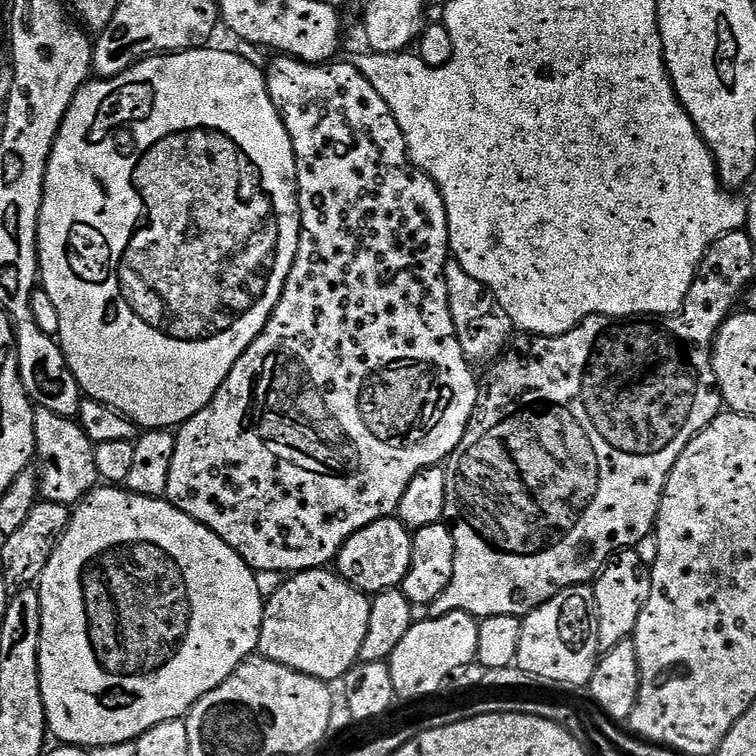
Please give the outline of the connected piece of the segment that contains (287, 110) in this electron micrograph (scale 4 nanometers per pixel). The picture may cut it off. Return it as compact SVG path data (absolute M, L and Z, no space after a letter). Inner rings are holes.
M285 54L275 57L266 68L266 79L268 82L268 93L274 102L274 106L280 111L282 122L290 134L290 142L296 159L296 190L300 198L300 241L298 242L298 254L294 258L294 266L284 283L284 289L280 300L273 310L272 316L266 322L264 329L258 334L258 338L238 358L238 362L230 370L230 374L222 382L220 389L214 394L214 398L198 414L194 414L186 423L179 425L175 433L176 445L174 446L173 461L170 462L169 484L166 493L168 503L178 510L182 510L190 518L194 518L202 526L206 526L222 542L226 542L237 552L248 564L249 568L256 572L274 570L285 574L308 572L312 568L322 568L331 565L336 555L342 550L342 546L358 530L370 526L379 520L386 520L396 516L396 507L402 502L402 494L406 494L406 486L410 486L410 478L418 474L424 468L431 468L447 461L452 452L462 442L462 438L468 429L470 418L476 409L476 393L478 391L478 376L472 373L473 365L464 356L462 346L459 345L458 334L455 330L454 318L451 317L450 298L447 296L447 280L444 277L447 262L450 259L448 247L448 215L444 199L440 193L440 187L428 177L423 170L416 167L408 155L408 143L398 126L394 122L394 114L390 114L390 106L382 102L382 94L370 86L370 82L356 68L355 63L336 64L337 62L325 62L322 64L306 64L303 60L297 60Z

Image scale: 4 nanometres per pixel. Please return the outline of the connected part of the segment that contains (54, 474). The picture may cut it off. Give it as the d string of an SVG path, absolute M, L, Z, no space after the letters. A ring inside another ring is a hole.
M37 407L34 411L34 438L34 460L40 473L40 494L43 499L75 506L101 483L98 465L94 463L96 445L80 429L75 419L58 414L54 410Z

